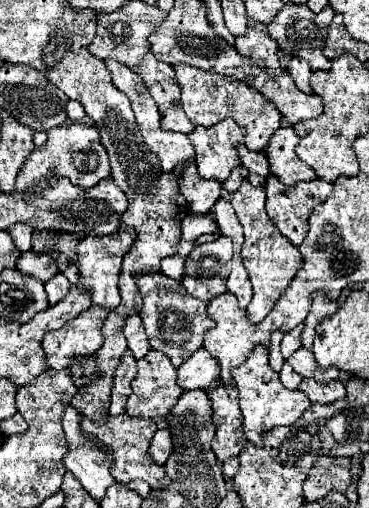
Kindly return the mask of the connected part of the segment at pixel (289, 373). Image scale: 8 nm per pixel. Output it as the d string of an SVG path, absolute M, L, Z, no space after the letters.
M284 362L284 368L282 368L282 372L280 372L280 380L282 380L284 388L296 390L296 388L300 386L300 382L302 382L302 376L300 376L298 372L294 372L288 362Z

